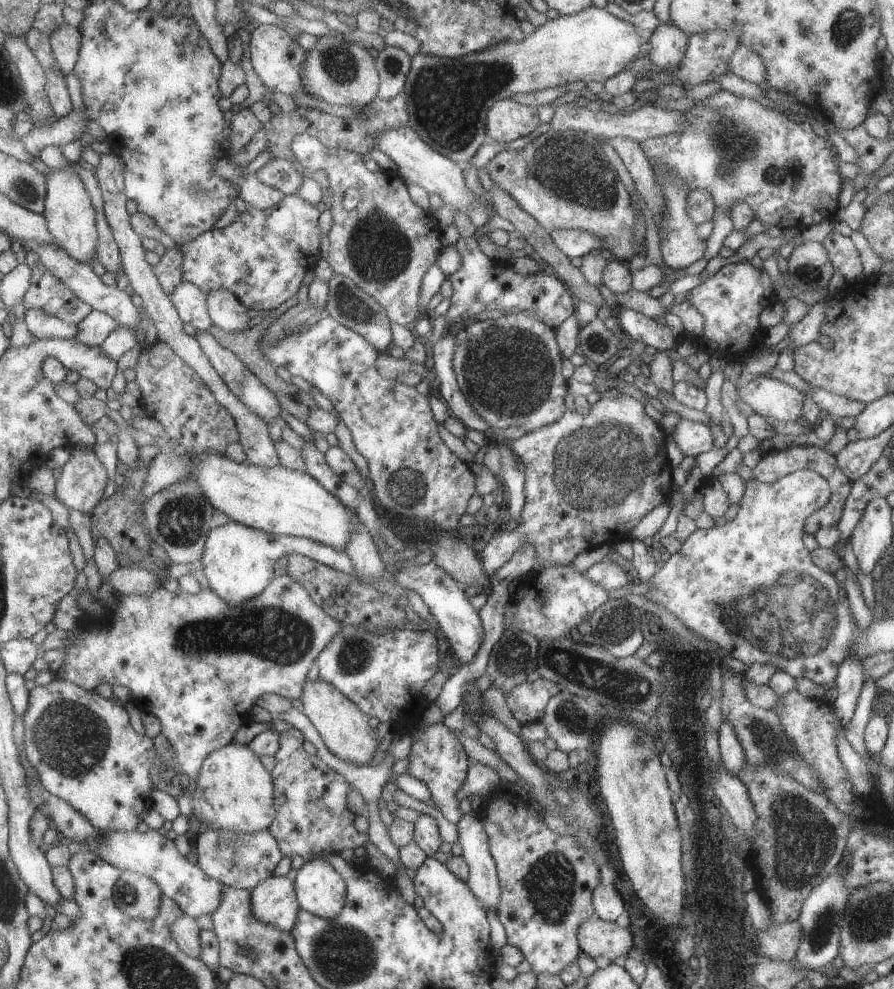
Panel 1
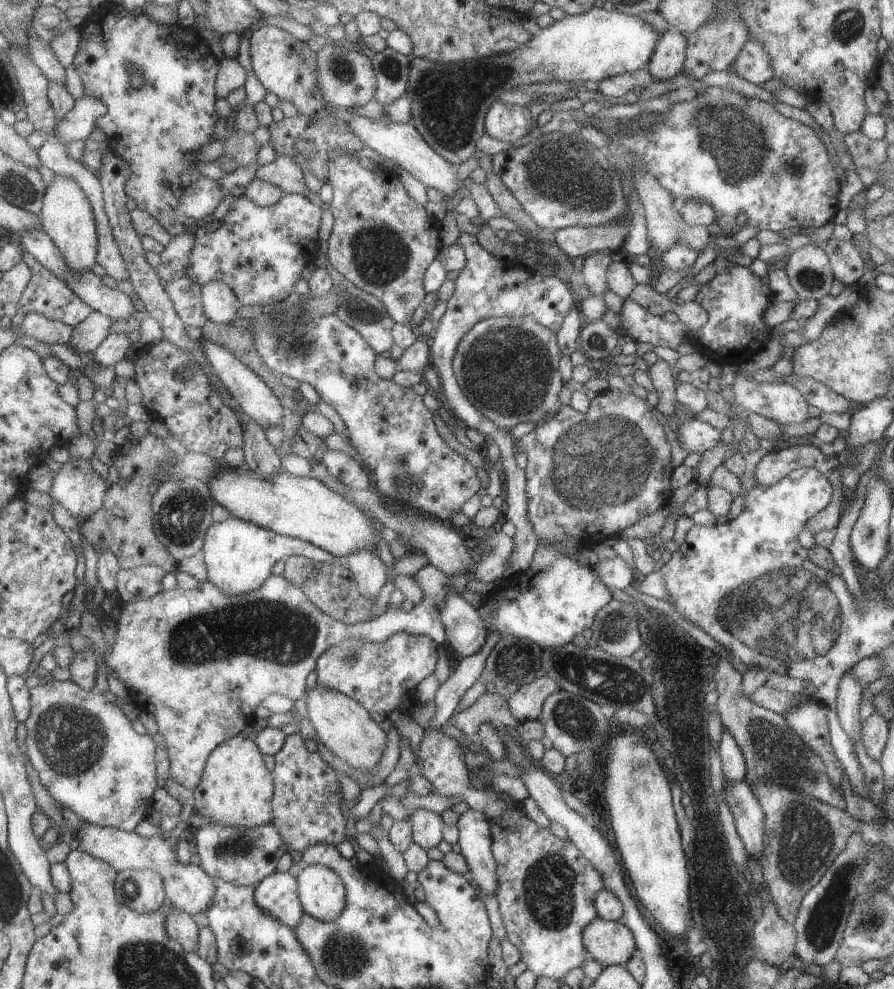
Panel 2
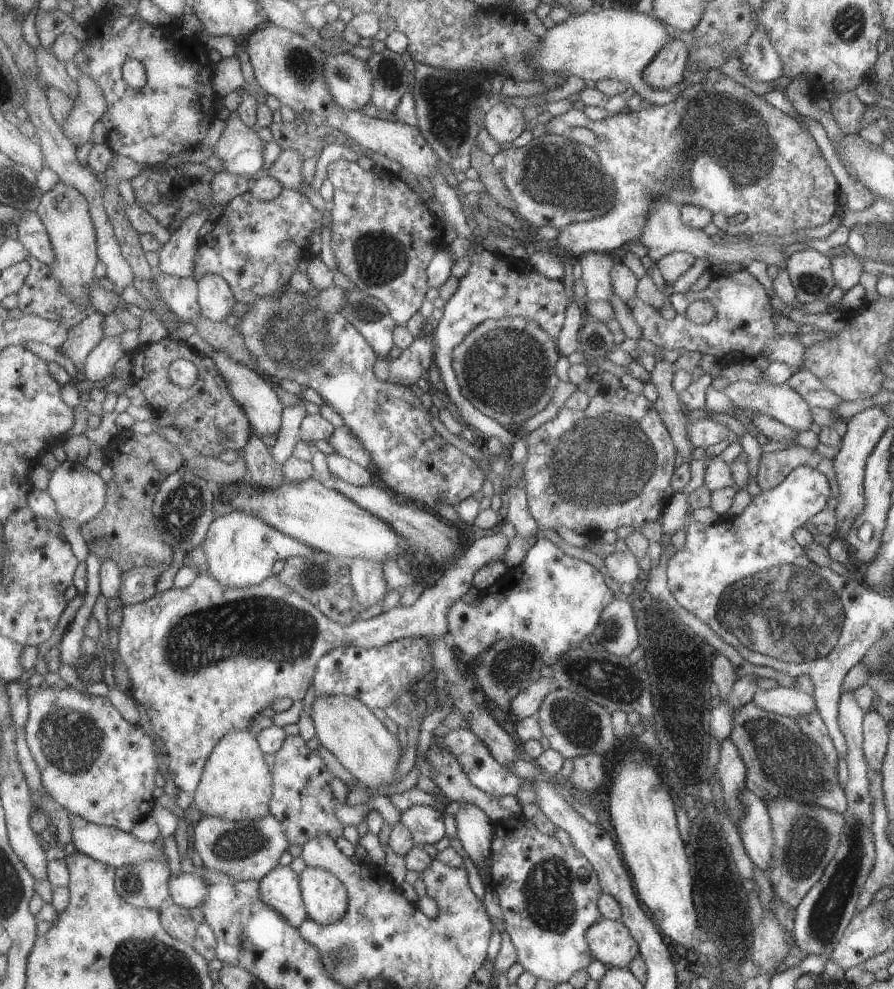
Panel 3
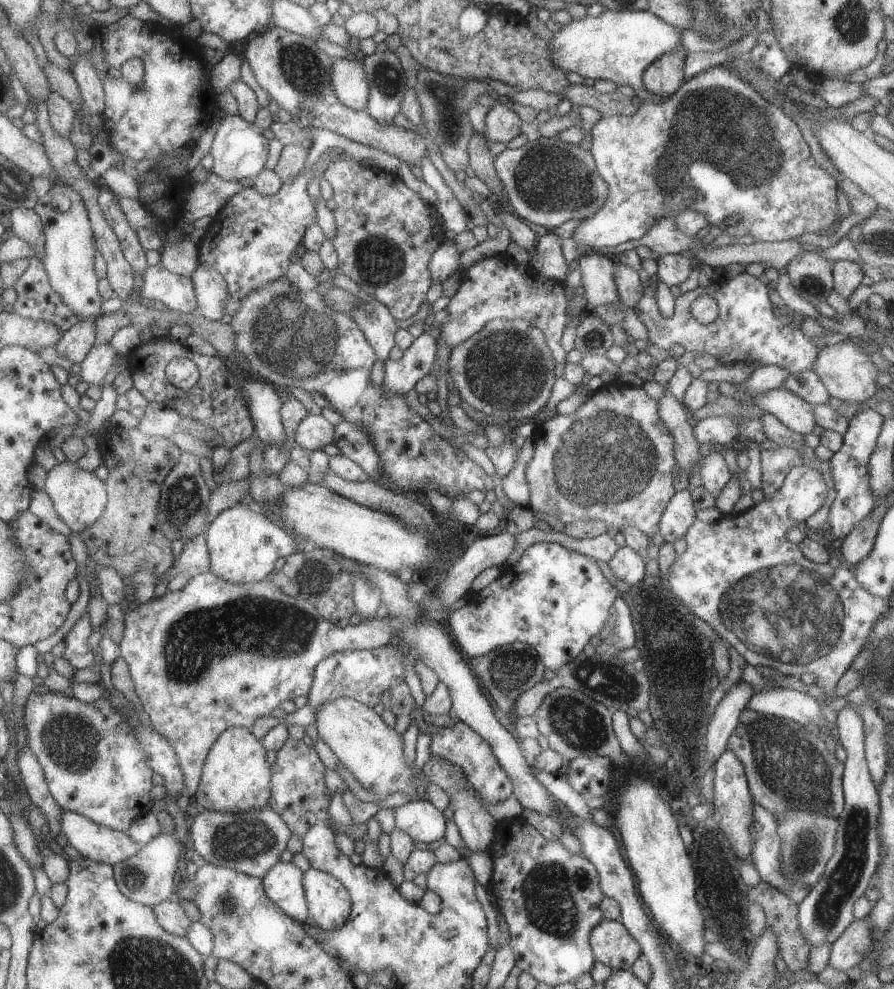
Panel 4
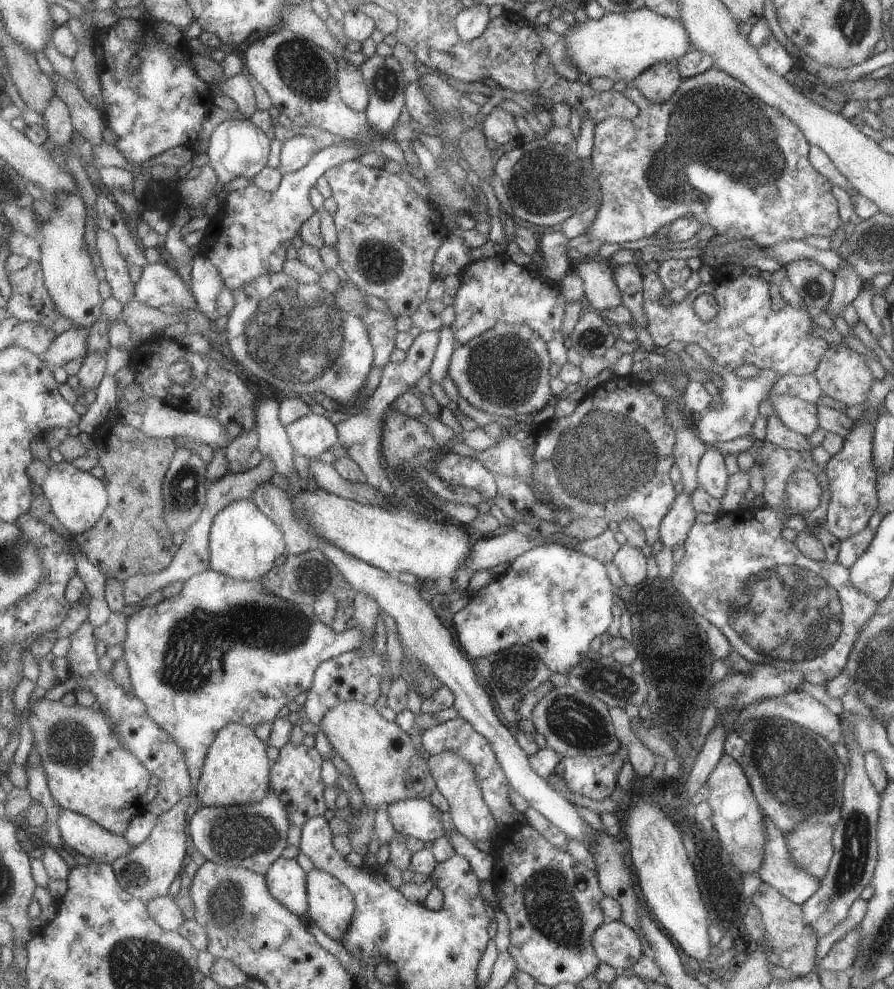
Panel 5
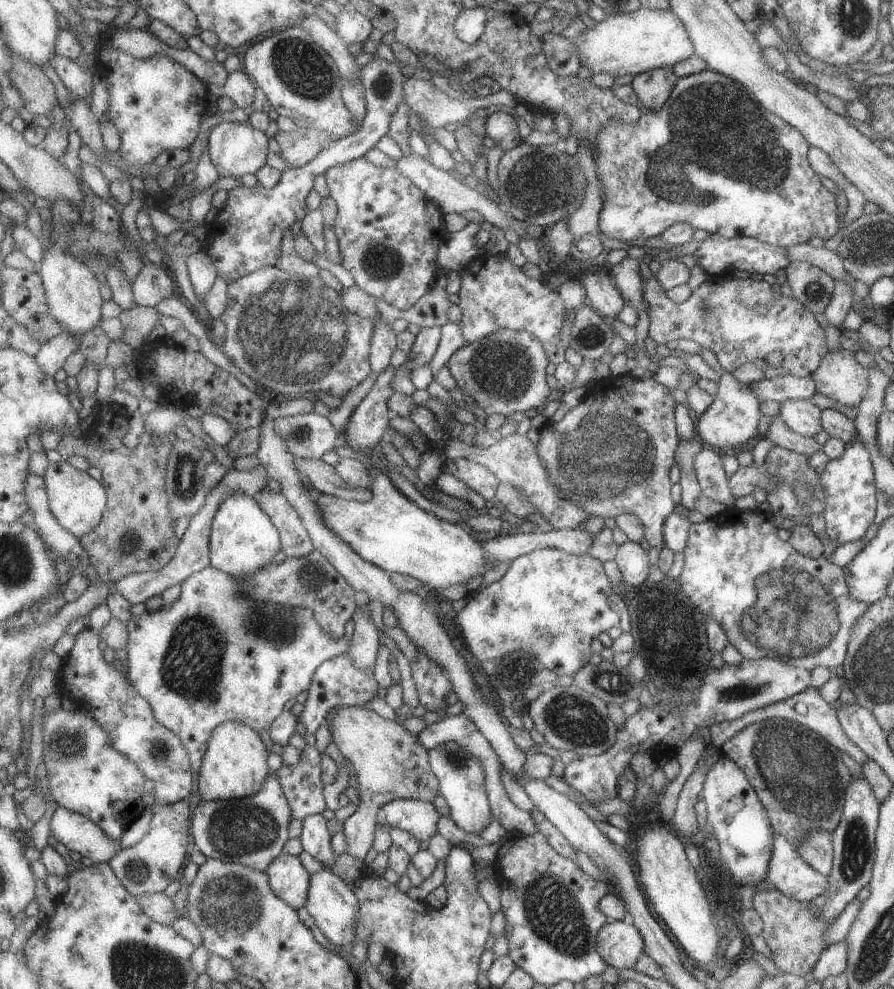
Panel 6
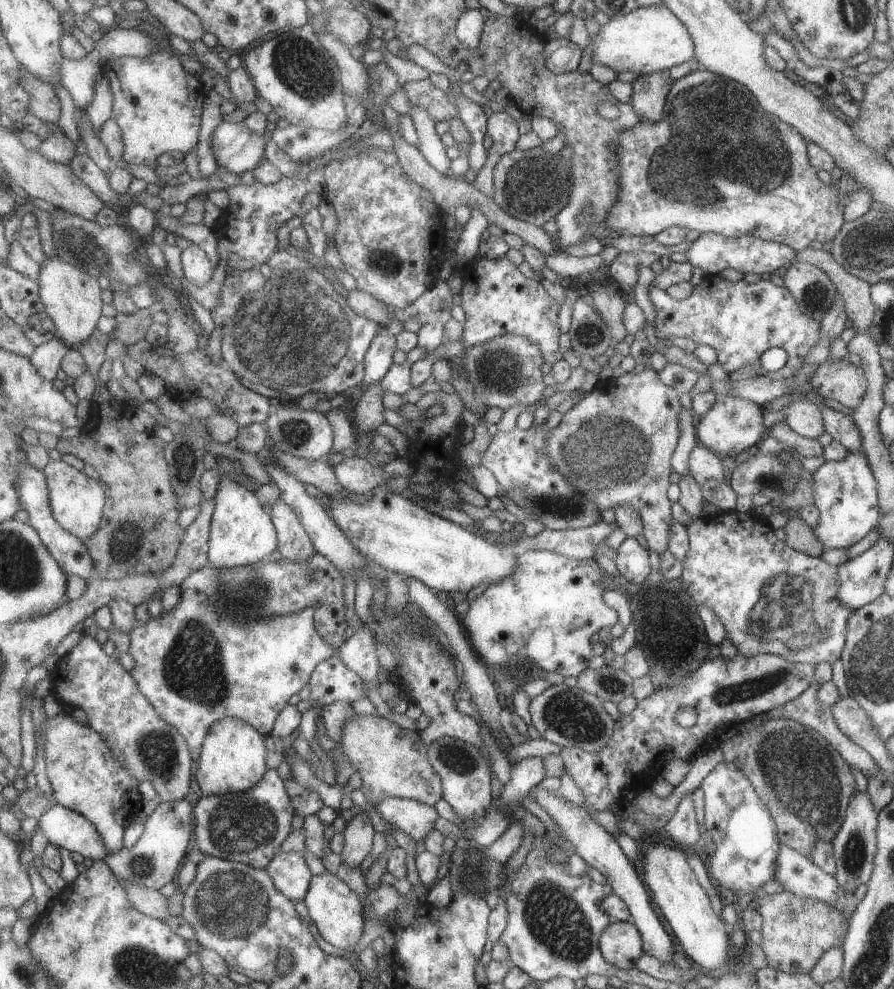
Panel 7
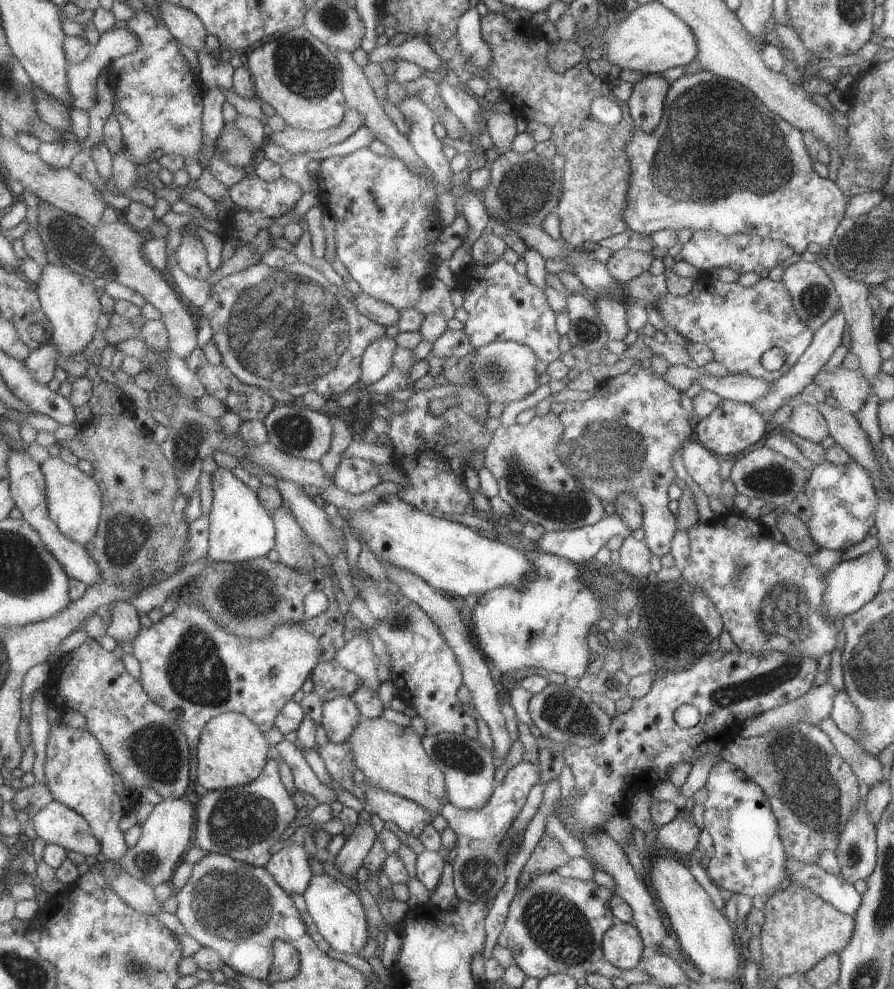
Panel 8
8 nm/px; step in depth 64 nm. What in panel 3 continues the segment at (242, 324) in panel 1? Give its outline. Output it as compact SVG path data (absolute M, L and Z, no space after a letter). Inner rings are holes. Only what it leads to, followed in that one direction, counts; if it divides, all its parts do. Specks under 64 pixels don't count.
M214 274L197 279L197 282L203 316L215 322L227 320L238 302L229 282Z

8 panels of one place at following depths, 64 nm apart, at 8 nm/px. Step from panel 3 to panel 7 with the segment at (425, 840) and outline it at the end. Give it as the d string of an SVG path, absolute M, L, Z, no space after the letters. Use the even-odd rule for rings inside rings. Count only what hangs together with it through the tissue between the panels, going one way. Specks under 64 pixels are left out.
M401 797L386 798L376 808L387 823L402 829L415 841L424 841L440 817L436 806Z

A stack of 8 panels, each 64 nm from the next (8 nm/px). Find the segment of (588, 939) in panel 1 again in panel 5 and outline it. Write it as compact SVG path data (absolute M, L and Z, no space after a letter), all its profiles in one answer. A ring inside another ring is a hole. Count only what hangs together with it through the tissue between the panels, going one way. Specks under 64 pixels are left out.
M605 919L592 935L597 958L616 972L630 973L643 954L643 942L623 921Z

